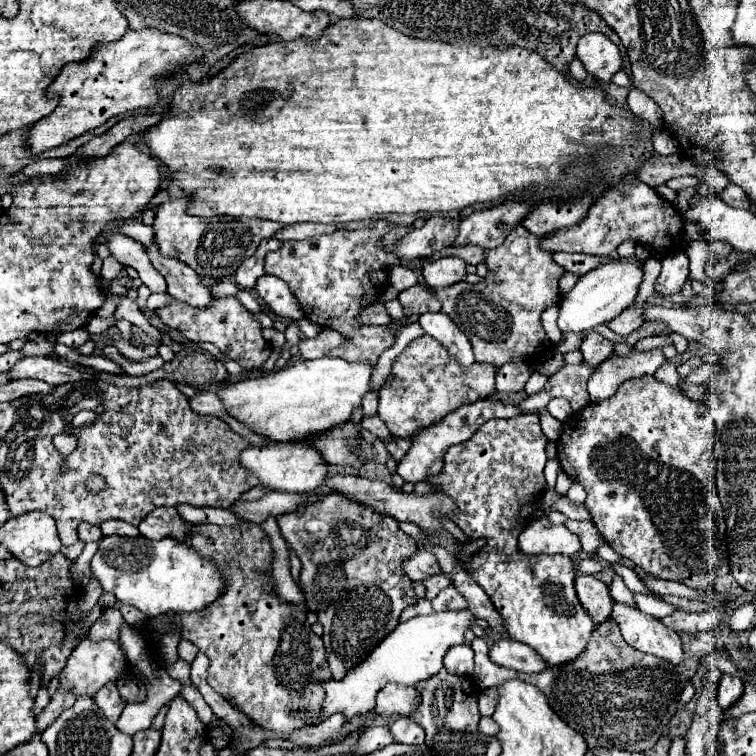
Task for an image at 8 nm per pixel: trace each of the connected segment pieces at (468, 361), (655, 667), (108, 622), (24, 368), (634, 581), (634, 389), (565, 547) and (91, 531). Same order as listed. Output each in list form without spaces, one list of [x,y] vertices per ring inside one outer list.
[[[424,313],[418,319],[420,327],[426,335],[434,337],[438,343],[446,347],[446,351],[460,363],[460,367],[468,369],[474,365],[474,353],[466,335],[448,319],[446,313]]]
[[[606,619],[598,625],[586,651],[572,663],[562,667],[550,667],[536,675],[522,675],[512,669],[504,669],[488,659],[488,645],[484,639],[476,637],[472,649],[476,653],[476,681],[482,687],[500,685],[506,679],[526,679],[534,683],[550,701],[552,709],[564,719],[574,731],[578,731],[590,749],[616,747],[634,753],[644,753],[654,747],[664,733],[670,717],[676,711],[678,695],[682,687],[694,677],[698,661],[708,657],[716,647],[716,637],[712,633],[682,635],[684,643],[684,663],[680,667],[670,665],[654,655],[640,653],[630,647],[622,637],[618,623]]]
[[[104,609],[100,619],[90,627],[88,637],[92,641],[102,641],[102,639],[118,641],[118,629],[122,623],[124,623],[124,619],[118,609]]]
[[[24,357],[6,373],[10,381],[40,379],[50,385],[62,385],[62,383],[72,383],[72,381],[94,377],[90,371],[78,371],[72,365],[62,365],[50,357]]]
[[[618,562],[613,563],[612,568],[616,574],[622,577],[625,585],[632,593],[653,593],[643,584],[633,569],[627,568]]]
[[[646,375],[624,381],[610,399],[590,403],[572,413],[564,421],[558,439],[558,461],[564,473],[586,489],[588,497],[584,505],[598,533],[616,553],[658,579],[680,581],[706,591],[716,577],[730,571],[724,509],[716,493],[714,435],[716,426],[704,403],[688,399],[680,387],[664,385],[652,375]]]
[[[536,519],[524,527],[518,537],[518,549],[526,555],[574,555],[578,553],[580,541],[564,525],[548,523],[546,519]]]
[[[80,523],[78,525],[78,537],[82,543],[90,543],[90,541],[98,541],[102,537],[102,531],[100,527],[94,527],[94,525],[88,525],[88,523]]]

